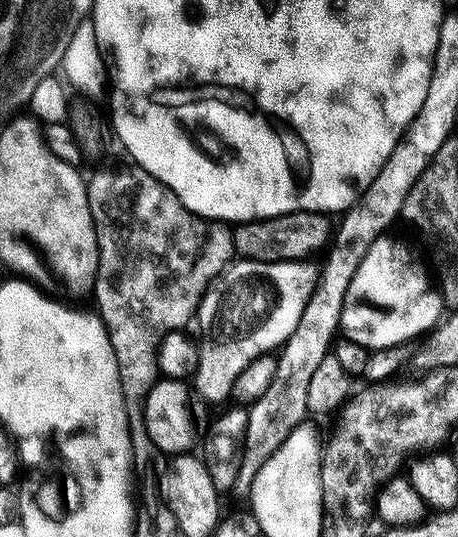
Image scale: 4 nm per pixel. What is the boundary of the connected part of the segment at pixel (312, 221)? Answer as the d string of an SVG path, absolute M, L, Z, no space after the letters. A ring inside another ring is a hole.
M286 212L280 216L267 216L263 220L245 220L234 225L231 237L235 256L255 260L256 265L278 264L286 266L290 260L303 260L314 252L322 253L333 236L333 224L322 212Z

